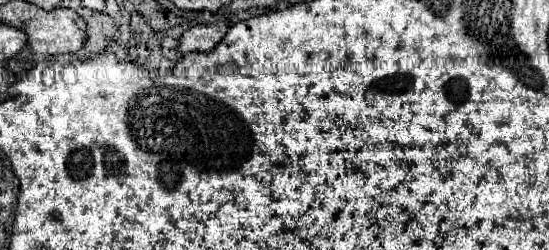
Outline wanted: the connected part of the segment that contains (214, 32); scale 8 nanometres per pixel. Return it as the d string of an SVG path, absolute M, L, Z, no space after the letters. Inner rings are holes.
M218 20L208 26L204 26L204 24L192 26L180 38L180 52L182 54L194 52L194 50L210 52L224 38L228 28L230 28L230 20Z

